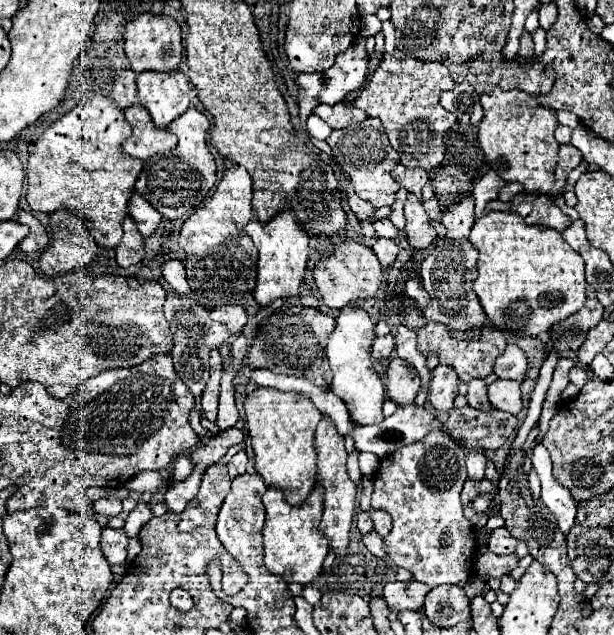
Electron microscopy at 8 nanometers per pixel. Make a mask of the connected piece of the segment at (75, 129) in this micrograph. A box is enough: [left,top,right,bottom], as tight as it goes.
[25,96,143,248]

